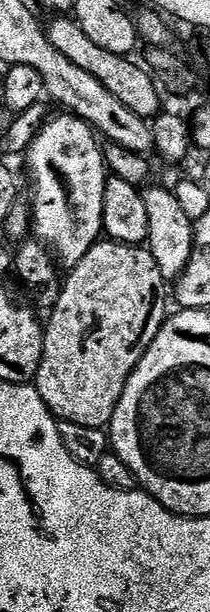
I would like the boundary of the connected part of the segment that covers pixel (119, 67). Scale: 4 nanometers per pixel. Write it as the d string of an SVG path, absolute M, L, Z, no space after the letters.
M71 17L53 18L56 19L46 26L47 38L62 56L66 56L66 60L70 60L70 64L78 64L82 72L90 72L90 76L94 76L94 80L98 80L98 84L102 84L102 88L110 92L110 96L118 96L118 100L122 100L122 104L126 104L126 108L130 108L130 112L134 112L139 118L151 120L161 113L160 94L152 83L153 75L147 69L139 70L134 63L128 62L132 60L127 57L98 48Z

